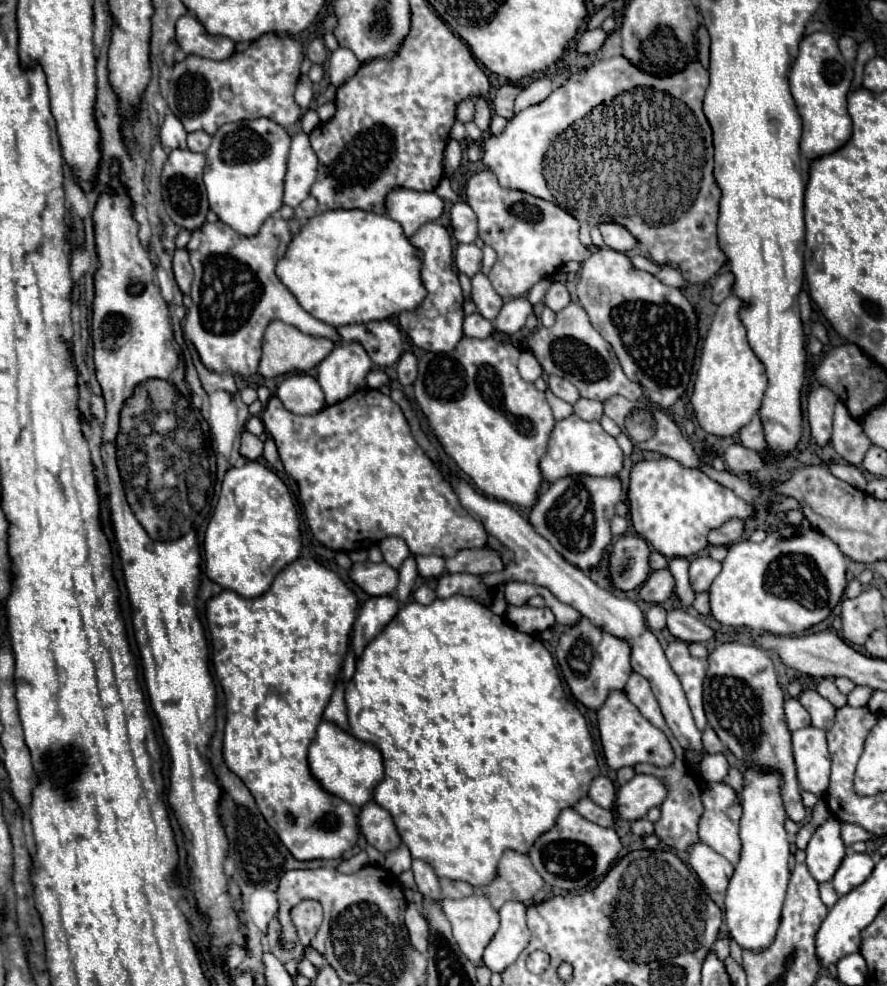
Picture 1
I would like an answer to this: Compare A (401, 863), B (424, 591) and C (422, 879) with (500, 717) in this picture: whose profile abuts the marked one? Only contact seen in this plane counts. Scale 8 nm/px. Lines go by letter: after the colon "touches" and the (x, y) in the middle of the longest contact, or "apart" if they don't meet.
A: touches (408, 850)
B: touches (424, 604)
C: touches (429, 865)

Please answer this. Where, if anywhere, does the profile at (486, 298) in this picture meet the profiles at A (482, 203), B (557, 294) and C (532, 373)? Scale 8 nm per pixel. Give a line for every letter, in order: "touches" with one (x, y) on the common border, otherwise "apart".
A: touches (494, 288)
B: apart
C: apart

